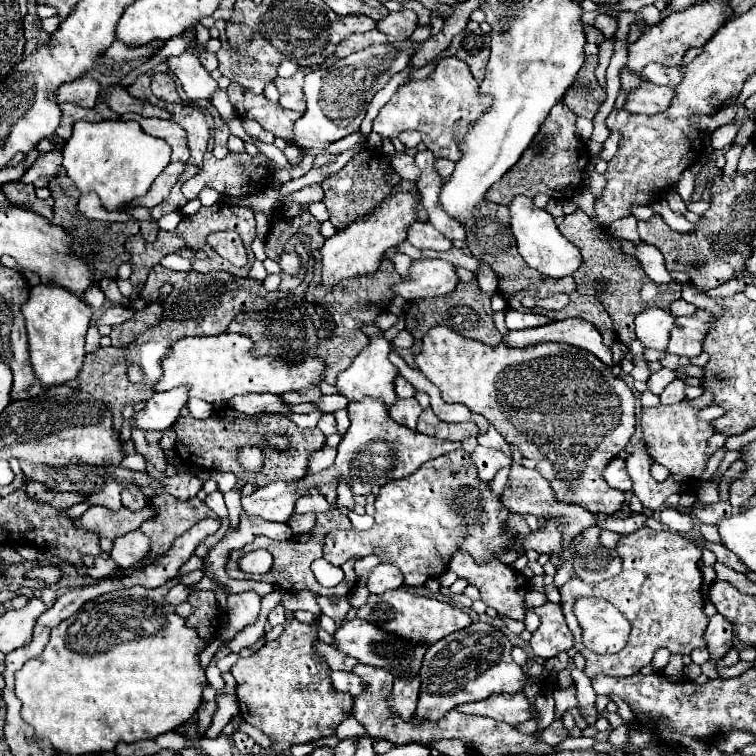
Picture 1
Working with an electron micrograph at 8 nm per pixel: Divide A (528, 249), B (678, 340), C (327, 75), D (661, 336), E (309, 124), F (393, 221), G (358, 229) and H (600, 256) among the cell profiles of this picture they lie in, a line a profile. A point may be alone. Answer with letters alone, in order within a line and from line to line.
A
B
C E
D
F G
H

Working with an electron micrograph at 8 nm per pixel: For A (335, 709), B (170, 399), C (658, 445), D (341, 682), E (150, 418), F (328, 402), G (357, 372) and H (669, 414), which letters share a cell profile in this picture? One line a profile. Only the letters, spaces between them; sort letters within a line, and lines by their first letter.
A
B E
C H
D
F
G

